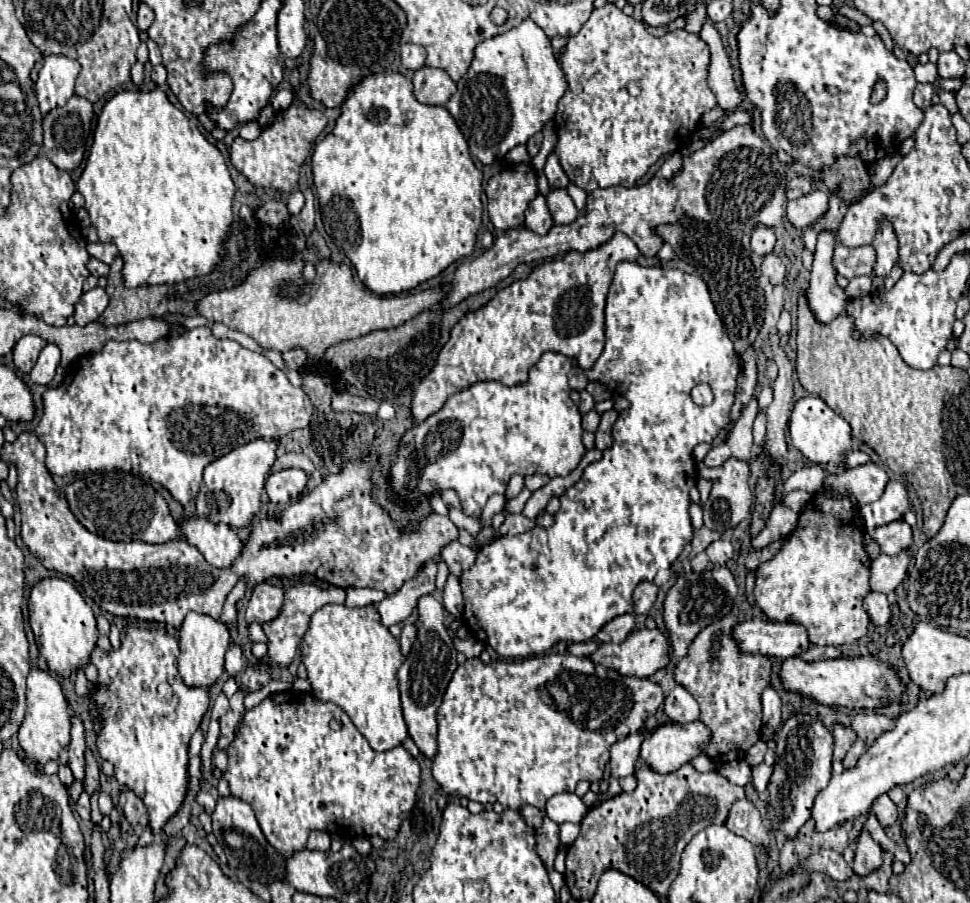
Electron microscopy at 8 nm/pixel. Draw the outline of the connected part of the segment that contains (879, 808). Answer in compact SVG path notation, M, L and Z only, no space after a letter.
M880 795L880 797L874 801L872 813L876 815L876 819L880 821L882 827L890 827L890 825L894 825L894 821L898 819L896 805L890 801L888 795Z

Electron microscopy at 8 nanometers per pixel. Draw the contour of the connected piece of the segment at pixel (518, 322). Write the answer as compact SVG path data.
M618 231L610 241L606 241L596 249L590 249L586 253L568 251L562 259L546 261L534 267L526 279L514 281L510 287L498 291L498 295L488 305L464 315L454 325L448 343L438 355L436 367L414 391L412 399L414 421L416 423L424 421L432 413L436 413L446 403L448 397L452 397L454 393L466 389L476 381L500 381L504 385L524 383L528 377L528 369L534 363L538 363L538 359L546 351L558 351L570 359L576 359L584 371L590 369L604 349L604 305L608 287L614 277L614 269L620 261L636 261L638 257L640 249L636 247L636 243L628 235Z

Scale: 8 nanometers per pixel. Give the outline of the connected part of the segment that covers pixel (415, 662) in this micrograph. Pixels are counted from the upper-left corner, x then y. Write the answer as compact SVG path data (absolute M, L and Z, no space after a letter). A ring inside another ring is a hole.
M422 595L422 599L418 599L418 611L420 611L422 625L418 629L418 639L412 645L412 651L408 653L406 661L402 663L402 667L398 671L398 685L400 685L402 711L404 711L404 721L408 725L408 733L414 739L420 753L426 755L428 759L434 759L434 755L438 753L436 711L442 703L442 695L444 695L458 663L456 663L456 649L448 635L448 627L442 621L444 607L432 595Z

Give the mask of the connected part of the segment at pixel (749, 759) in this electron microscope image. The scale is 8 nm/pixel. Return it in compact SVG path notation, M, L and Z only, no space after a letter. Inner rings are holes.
M758 741L756 745L752 745L750 751L748 751L748 755L746 755L746 763L748 763L748 765L762 763L766 749L768 749L768 747L766 747L766 741Z

